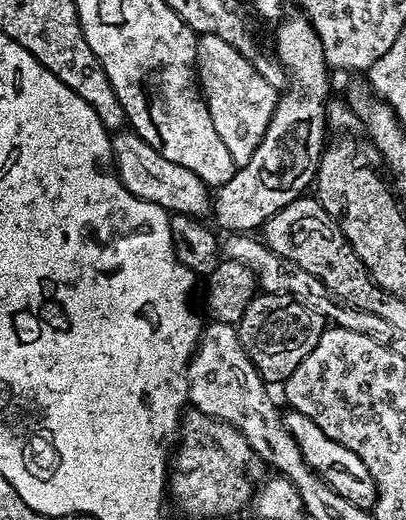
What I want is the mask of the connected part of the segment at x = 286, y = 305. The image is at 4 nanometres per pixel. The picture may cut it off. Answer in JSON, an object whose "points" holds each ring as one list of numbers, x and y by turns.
{"points":[[254,294,251,305,236,324,237,336,255,369,266,384,284,384,299,369,299,361,319,345,319,337,327,329,327,321,319,313,307,309,299,301,286,295]]}

